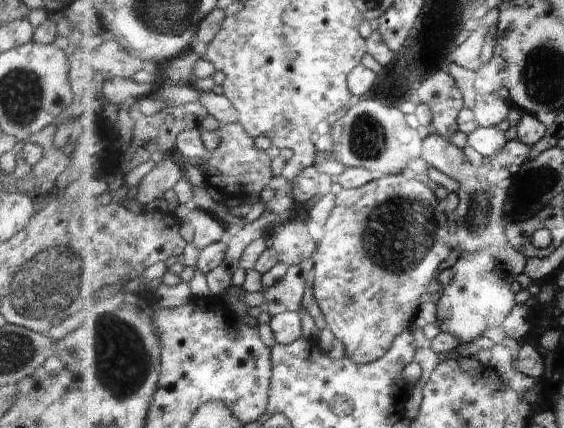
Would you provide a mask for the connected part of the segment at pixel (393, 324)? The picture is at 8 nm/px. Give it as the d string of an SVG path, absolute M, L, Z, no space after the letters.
M401 174L375 180L359 190L343 188L327 224L327 238L315 256L314 295L329 327L344 344L345 356L361 364L377 362L392 349L396 338L413 326L423 294L441 272L441 264L453 254L451 238L449 218L441 200L419 180L409 180Z

